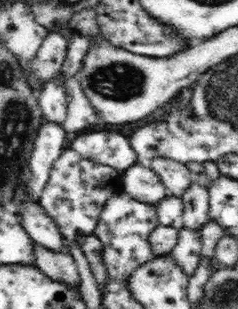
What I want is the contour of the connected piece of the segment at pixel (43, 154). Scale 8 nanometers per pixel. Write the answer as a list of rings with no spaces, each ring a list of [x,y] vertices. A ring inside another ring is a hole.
[[[52,121],[41,123],[28,162],[31,175],[25,182],[25,192],[33,202],[40,203],[50,172],[64,150],[65,139],[67,139],[67,133],[65,133],[63,124]]]

